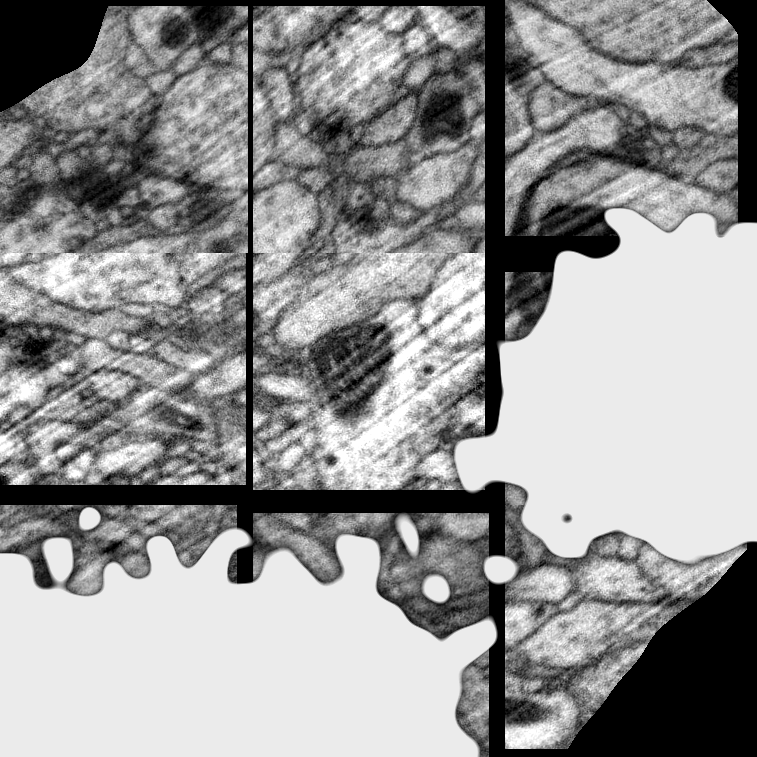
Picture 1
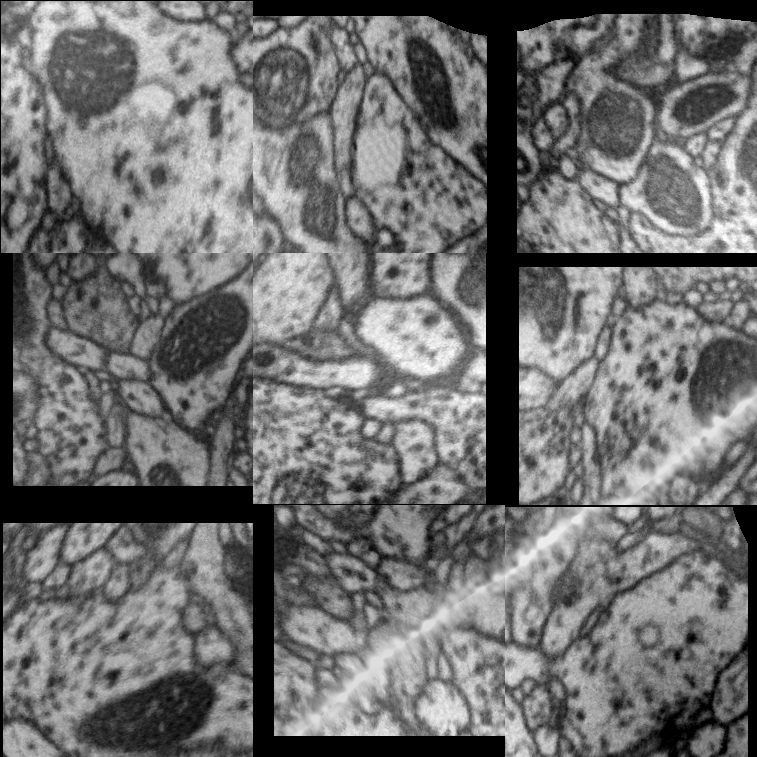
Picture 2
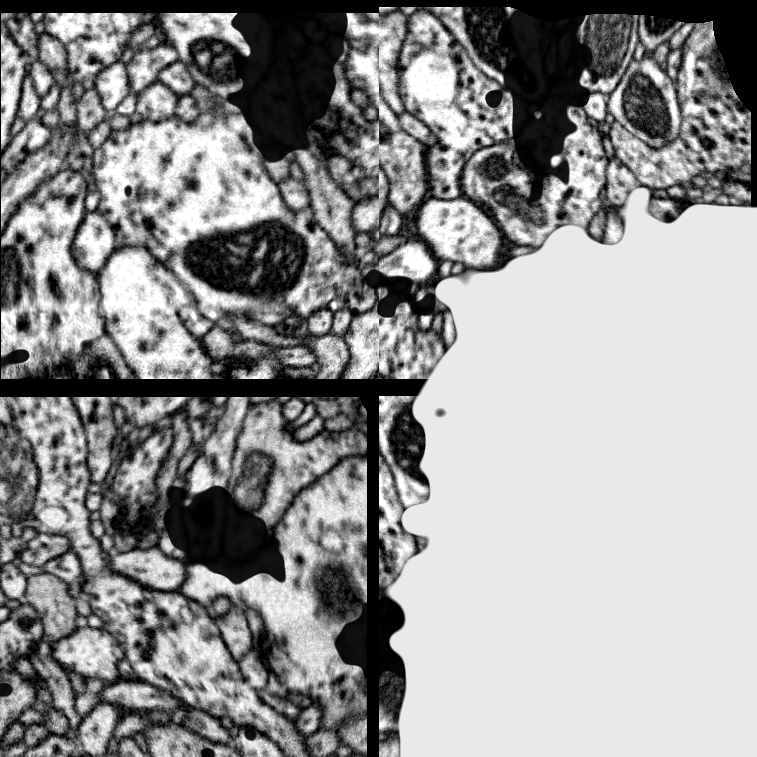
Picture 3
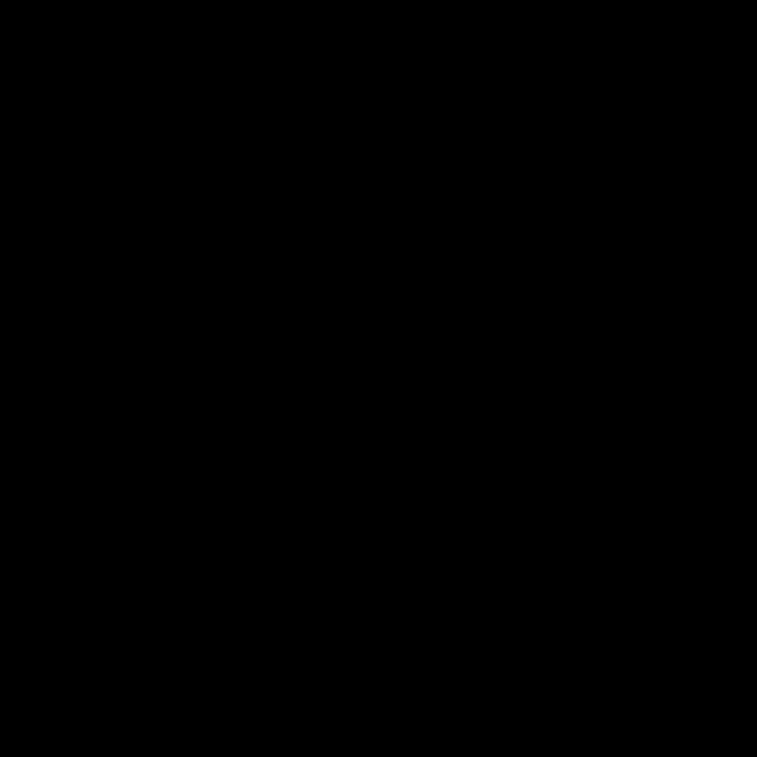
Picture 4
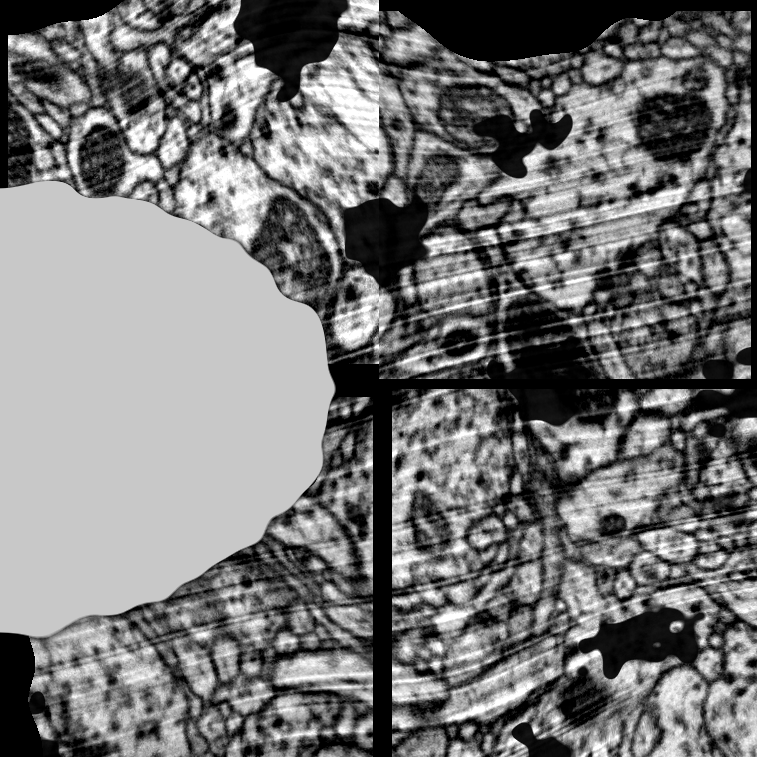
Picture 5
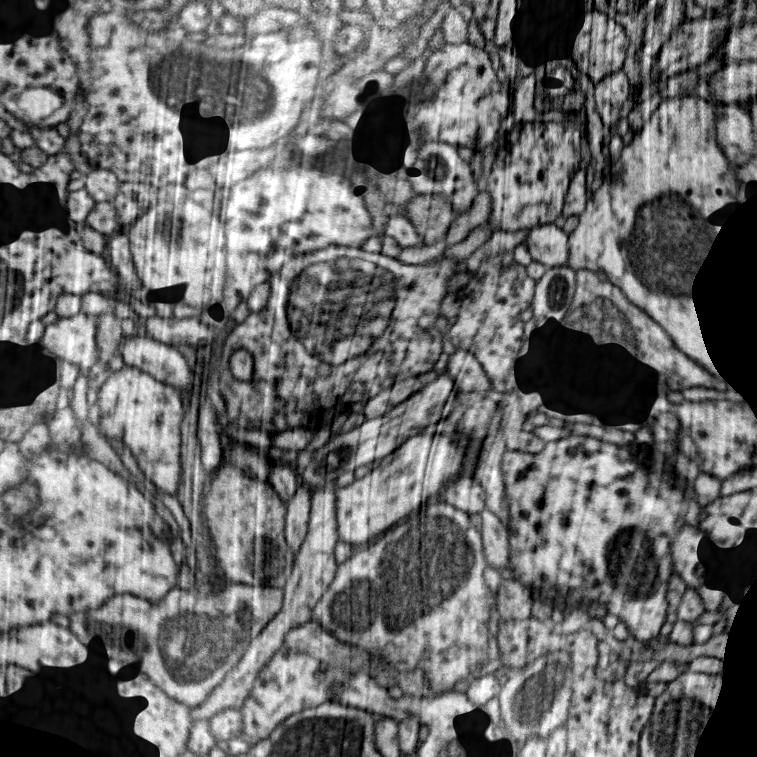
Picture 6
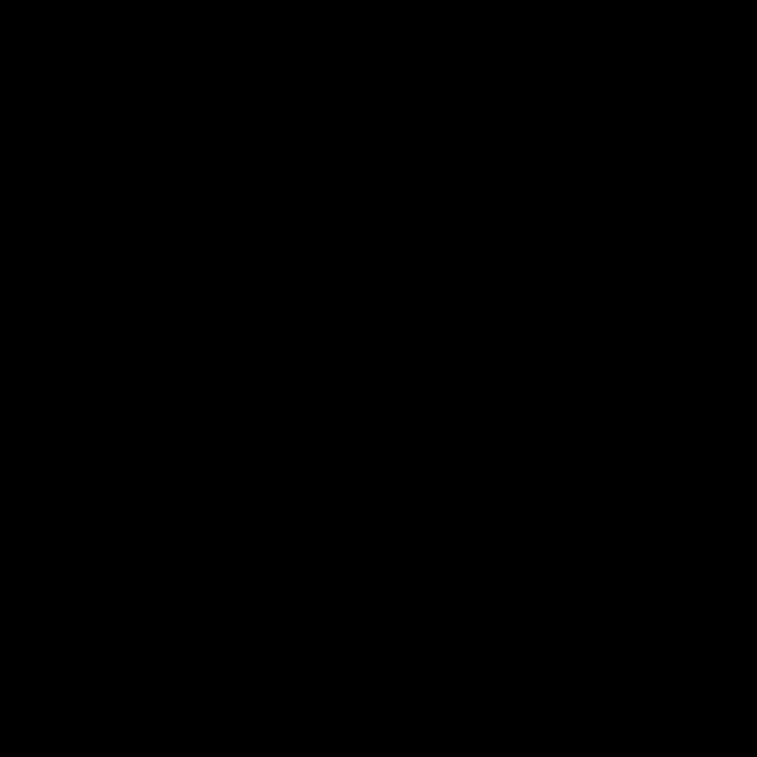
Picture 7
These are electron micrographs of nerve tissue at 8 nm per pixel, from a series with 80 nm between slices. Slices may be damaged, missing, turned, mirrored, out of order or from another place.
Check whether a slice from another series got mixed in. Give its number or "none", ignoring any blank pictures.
1

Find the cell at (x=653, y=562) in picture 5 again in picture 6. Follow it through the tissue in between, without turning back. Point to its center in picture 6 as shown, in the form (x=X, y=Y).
(x=102, y=183)

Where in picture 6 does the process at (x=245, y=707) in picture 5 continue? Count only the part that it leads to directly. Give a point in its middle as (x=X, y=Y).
(x=663, y=227)

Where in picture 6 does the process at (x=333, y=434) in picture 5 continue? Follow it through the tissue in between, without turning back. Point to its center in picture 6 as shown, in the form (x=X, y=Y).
(x=380, y=403)

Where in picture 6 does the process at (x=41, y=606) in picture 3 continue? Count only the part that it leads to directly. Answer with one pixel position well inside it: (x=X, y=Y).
(x=431, y=214)

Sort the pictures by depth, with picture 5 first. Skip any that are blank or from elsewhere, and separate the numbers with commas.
5, 2, 3, 6

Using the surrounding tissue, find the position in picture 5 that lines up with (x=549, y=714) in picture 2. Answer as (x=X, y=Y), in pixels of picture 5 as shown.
(x=202, y=738)

